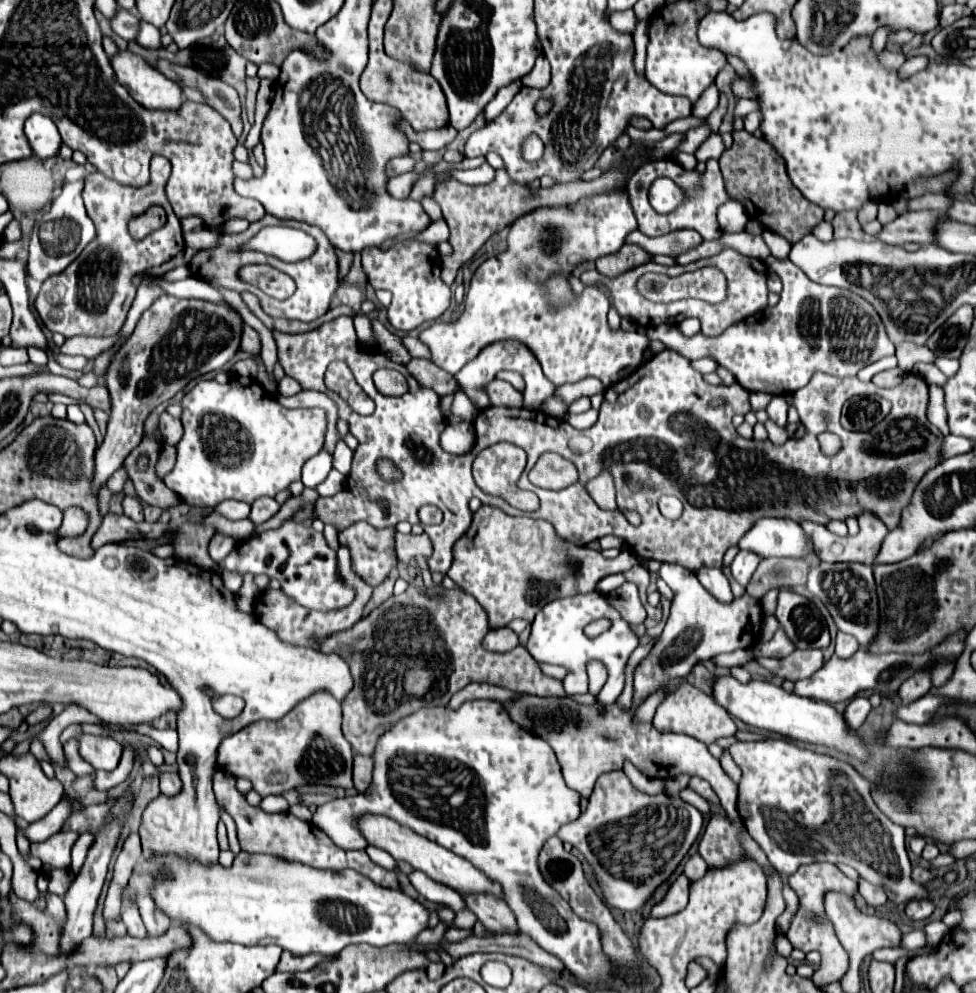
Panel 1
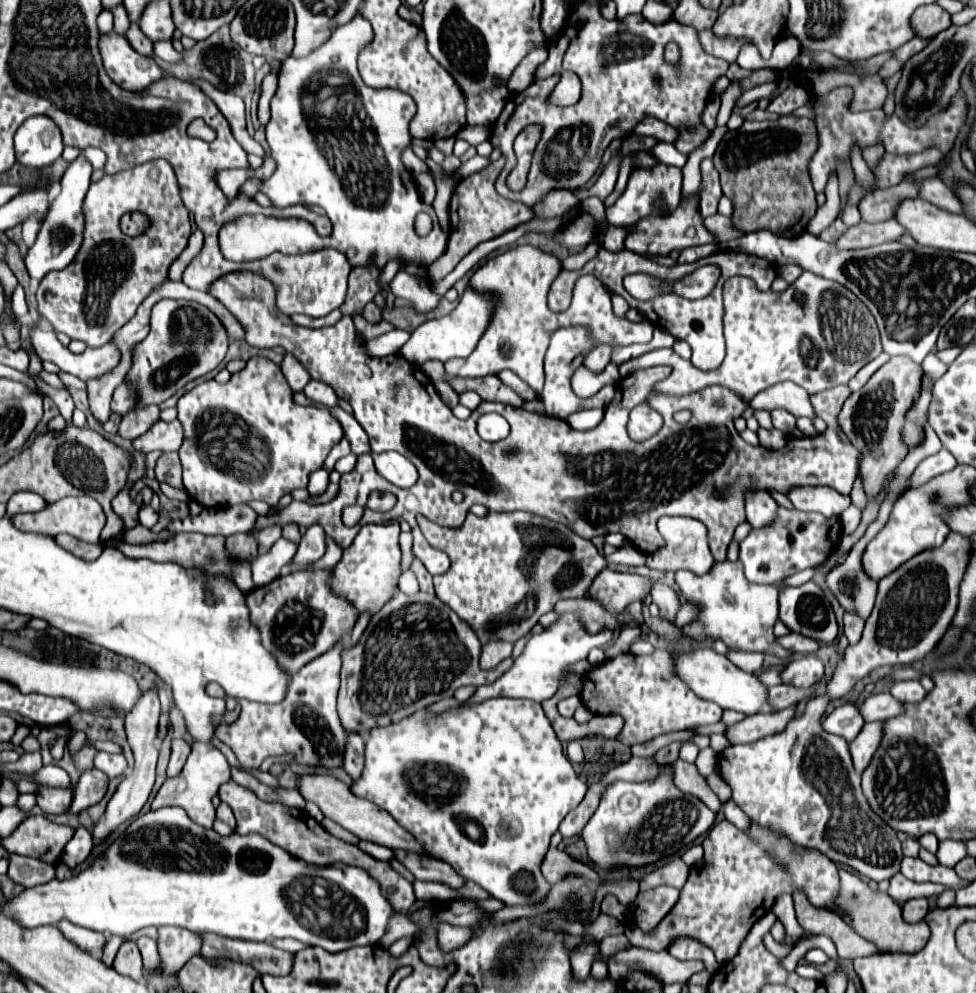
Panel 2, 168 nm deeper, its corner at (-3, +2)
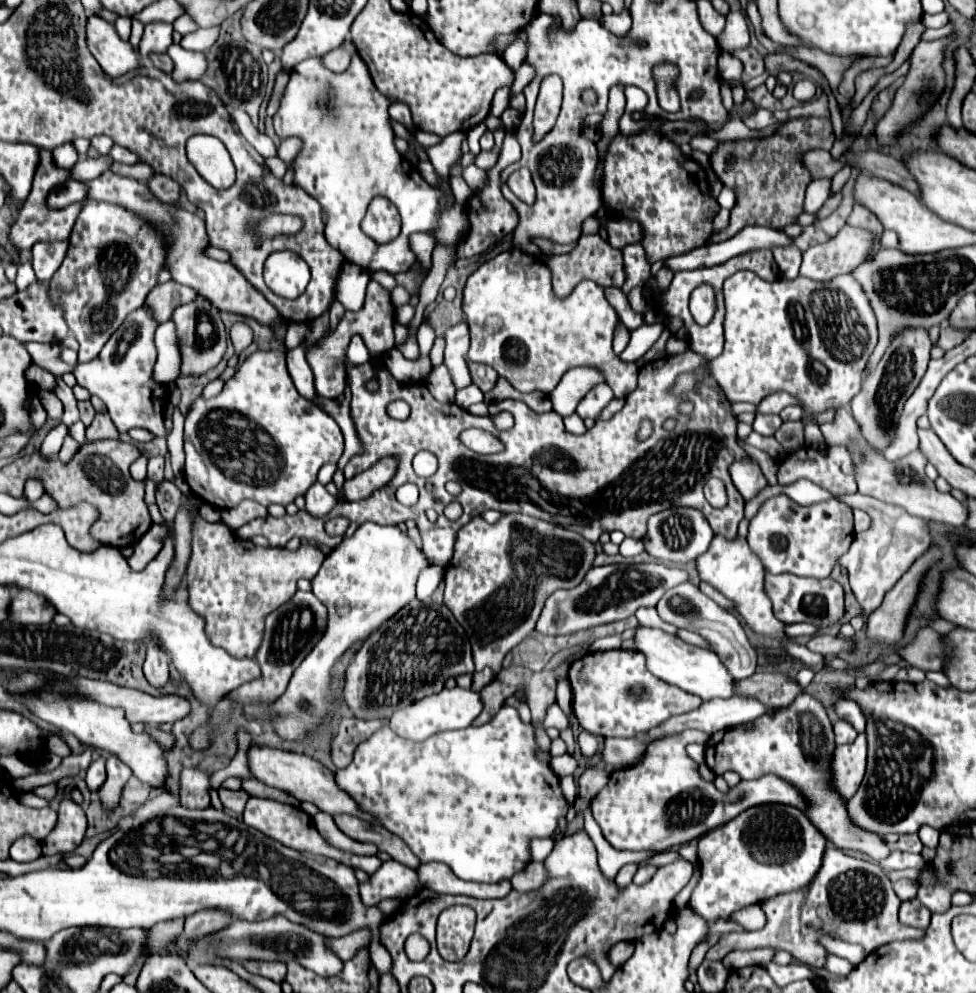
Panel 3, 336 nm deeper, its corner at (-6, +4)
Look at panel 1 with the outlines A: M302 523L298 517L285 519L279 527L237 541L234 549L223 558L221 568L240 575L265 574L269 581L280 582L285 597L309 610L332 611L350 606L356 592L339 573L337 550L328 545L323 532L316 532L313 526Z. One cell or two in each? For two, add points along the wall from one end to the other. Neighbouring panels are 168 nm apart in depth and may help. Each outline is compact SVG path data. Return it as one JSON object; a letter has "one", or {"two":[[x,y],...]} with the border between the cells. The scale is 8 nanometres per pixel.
{"A":"one"}

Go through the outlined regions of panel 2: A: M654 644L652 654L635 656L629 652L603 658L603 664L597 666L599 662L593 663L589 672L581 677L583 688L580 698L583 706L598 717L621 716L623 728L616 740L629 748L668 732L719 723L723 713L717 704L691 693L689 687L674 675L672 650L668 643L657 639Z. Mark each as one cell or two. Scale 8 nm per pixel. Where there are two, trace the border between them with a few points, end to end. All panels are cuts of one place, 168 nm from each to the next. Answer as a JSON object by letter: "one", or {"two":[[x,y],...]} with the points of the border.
{"A":"one"}

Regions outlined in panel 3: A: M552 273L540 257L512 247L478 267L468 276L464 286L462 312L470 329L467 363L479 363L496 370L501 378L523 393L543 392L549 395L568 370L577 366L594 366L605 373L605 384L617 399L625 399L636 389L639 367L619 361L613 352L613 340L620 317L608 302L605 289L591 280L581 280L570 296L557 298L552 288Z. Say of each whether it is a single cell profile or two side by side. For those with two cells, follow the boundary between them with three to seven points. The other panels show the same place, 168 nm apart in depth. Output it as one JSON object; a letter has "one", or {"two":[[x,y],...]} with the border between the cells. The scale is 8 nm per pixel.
{"A":"one"}

